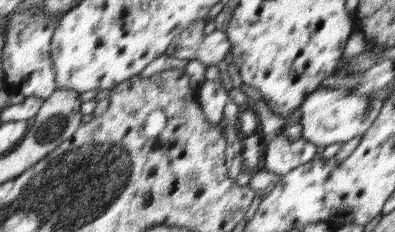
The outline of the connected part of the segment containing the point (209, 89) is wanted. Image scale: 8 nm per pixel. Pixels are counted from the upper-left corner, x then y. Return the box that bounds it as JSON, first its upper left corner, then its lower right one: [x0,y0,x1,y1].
[196,78,229,133]

